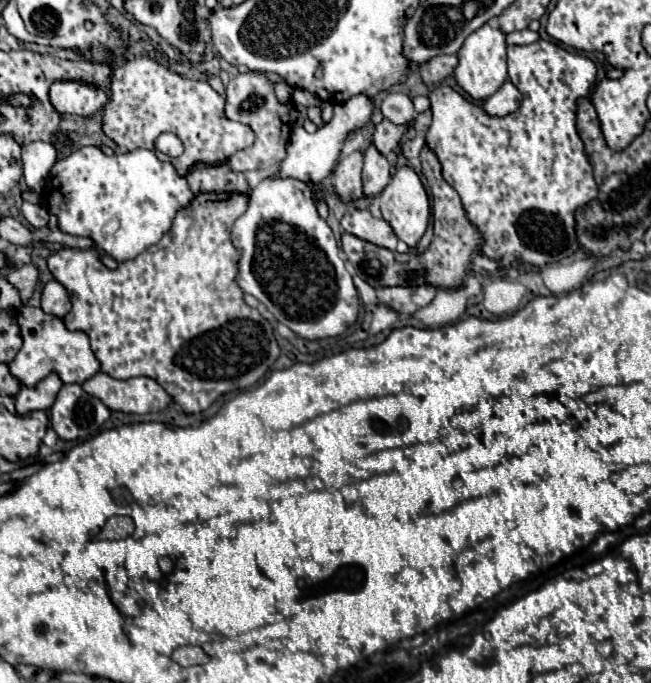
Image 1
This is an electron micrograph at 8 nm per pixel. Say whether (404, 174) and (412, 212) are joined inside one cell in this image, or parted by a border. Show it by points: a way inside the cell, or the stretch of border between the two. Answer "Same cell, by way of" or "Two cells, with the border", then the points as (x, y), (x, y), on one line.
Same cell, by way of (406, 193)

